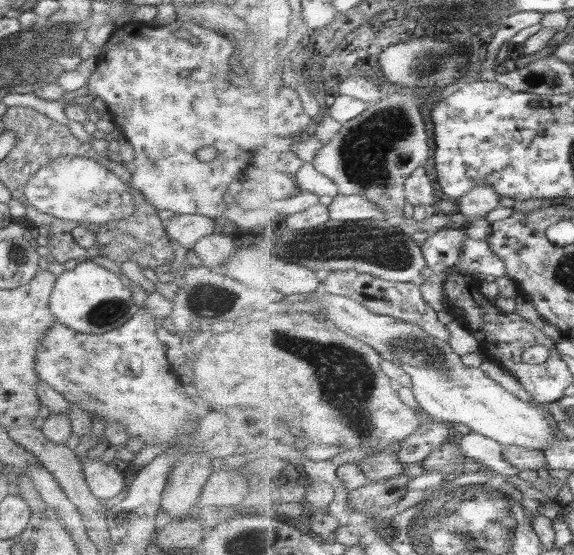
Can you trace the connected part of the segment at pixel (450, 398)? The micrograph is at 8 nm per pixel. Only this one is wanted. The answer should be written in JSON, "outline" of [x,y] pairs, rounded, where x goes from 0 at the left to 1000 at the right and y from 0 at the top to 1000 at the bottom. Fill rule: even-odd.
{"outline":[[[570,523],[542,530],[544,544],[598,598],[648,623],[671,649],[685,652],[718,677],[716,695],[732,735],[760,755],[801,760],[875,802],[904,804],[918,811],[943,811],[969,796],[967,775],[939,733],[883,706],[873,692],[855,685],[833,663],[814,663],[779,614],[758,611],[728,584],[697,573],[664,568],[613,537],[573,528]]]}

